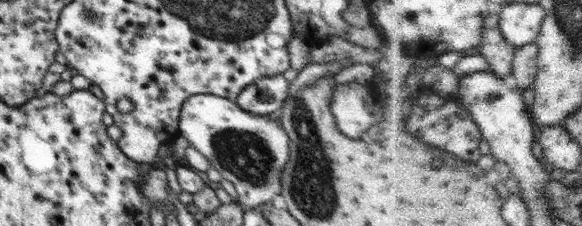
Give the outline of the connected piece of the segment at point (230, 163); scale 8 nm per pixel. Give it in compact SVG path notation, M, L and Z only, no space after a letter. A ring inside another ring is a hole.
M197 94L184 101L179 120L179 134L184 136L198 152L201 152L222 179L230 181L237 192L237 201L244 210L256 208L271 200L281 199L282 183L280 177L290 158L290 143L280 120L272 120L270 115L253 115L242 110L238 103L215 94Z

